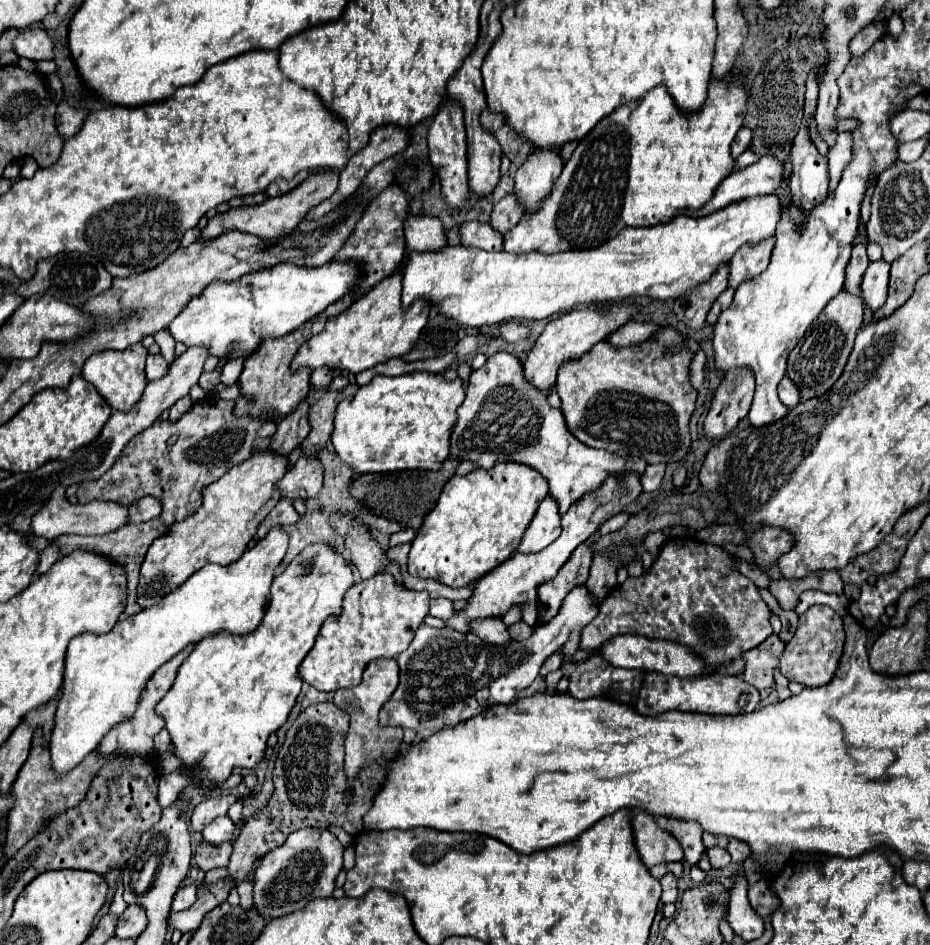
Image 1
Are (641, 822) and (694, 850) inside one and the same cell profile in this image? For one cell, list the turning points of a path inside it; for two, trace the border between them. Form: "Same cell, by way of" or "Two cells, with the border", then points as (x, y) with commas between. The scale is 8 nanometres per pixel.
Two cells, with the border (655, 818), (657, 826), (672, 834), (673, 838), (676, 838), (676, 841), (682, 846), (684, 852), (683, 862)

